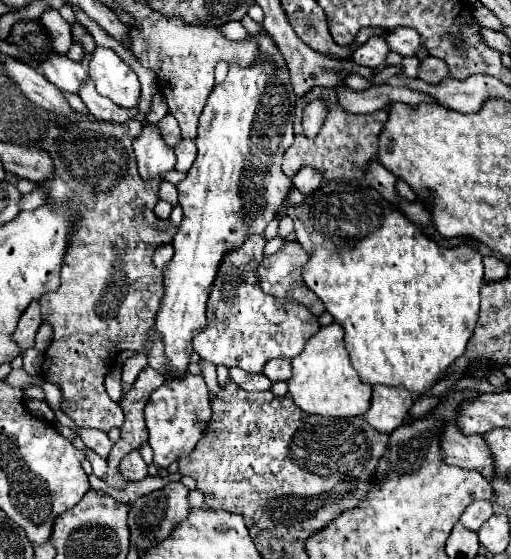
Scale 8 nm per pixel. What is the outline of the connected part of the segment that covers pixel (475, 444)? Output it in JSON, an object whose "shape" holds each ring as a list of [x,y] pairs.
{"shape":[[[448,422],[442,428],[440,436],[442,460],[450,466],[458,466],[464,470],[478,470],[486,480],[494,474],[494,460],[482,440],[482,436],[464,436],[460,434],[454,422]]]}

